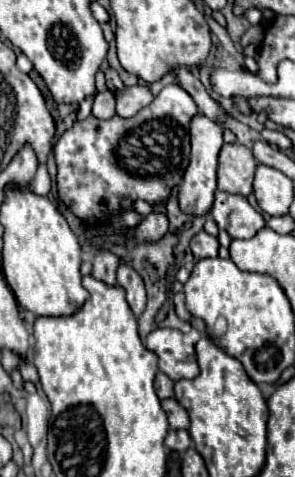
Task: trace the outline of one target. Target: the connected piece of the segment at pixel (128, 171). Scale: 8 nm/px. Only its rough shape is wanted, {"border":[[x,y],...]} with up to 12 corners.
{"border":[[167,85],[133,117],[89,115],[55,143],[57,191],[95,225],[165,205],[195,101]]}

